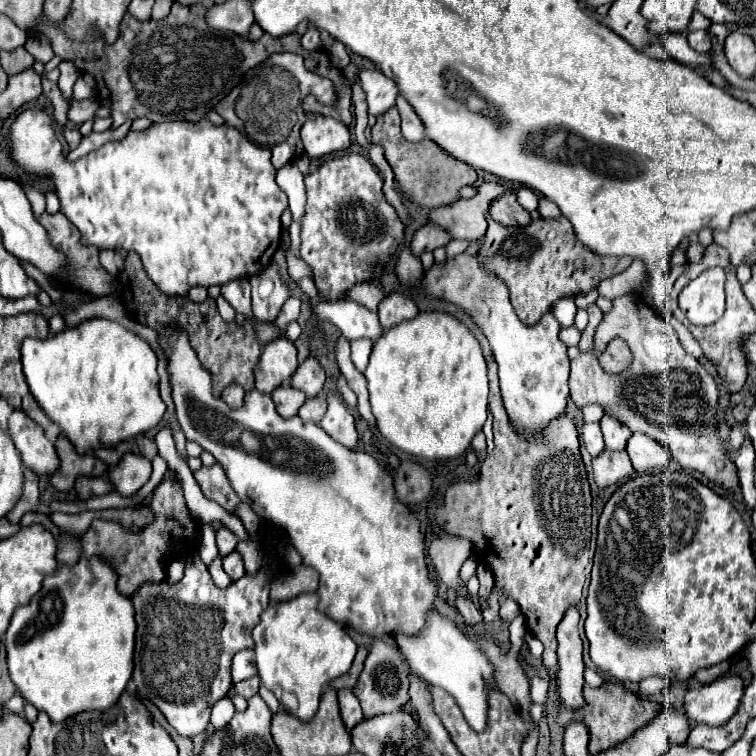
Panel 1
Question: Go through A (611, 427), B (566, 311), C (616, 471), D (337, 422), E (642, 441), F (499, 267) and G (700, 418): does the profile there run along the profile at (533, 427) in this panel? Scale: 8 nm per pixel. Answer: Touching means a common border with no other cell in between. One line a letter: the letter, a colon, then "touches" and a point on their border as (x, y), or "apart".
A: apart
B: touches (556, 319)
C: apart
D: apart
E: apart
F: touches (509, 294)
G: touches (568, 379)

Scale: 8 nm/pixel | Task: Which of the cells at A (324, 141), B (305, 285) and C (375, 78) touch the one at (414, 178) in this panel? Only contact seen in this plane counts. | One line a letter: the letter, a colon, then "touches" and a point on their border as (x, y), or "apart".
A: apart
B: apart
C: touches (386, 111)

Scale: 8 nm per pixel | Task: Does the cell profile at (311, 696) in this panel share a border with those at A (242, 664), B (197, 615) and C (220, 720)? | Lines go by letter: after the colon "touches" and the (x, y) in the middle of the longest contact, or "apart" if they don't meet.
A: touches (254, 661)
B: touches (255, 625)
C: apart

